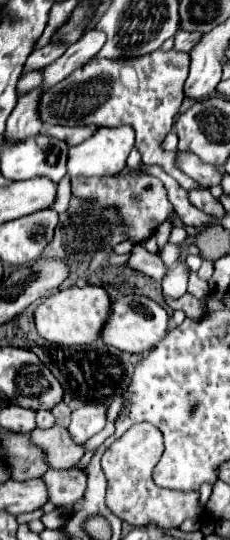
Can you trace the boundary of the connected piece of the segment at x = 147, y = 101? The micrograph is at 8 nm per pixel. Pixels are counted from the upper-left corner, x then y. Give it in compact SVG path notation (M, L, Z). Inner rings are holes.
M151 52L133 60L89 60L77 72L69 74L61 84L41 92L39 116L43 124L59 126L121 126L129 124L135 130L135 148L141 152L145 164L163 166L179 186L185 190L199 188L195 180L185 176L175 166L173 152L161 148L165 136L171 132L175 116L185 98L183 84L189 74L189 54L183 52Z

